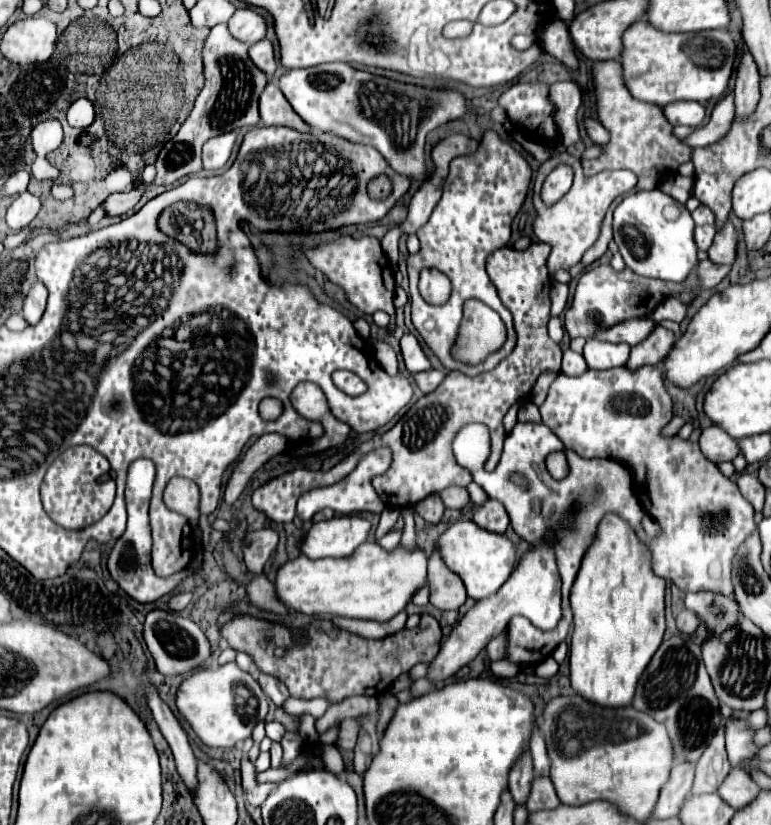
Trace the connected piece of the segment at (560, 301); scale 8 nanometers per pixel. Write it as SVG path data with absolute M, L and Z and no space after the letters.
M554 283L552 287L552 315L562 315L568 299L568 285Z

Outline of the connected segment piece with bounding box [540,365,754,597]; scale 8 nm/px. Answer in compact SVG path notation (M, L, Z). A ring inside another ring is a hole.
M644 365L638 369L614 367L606 371L588 369L578 377L558 375L550 385L548 397L540 407L542 421L552 429L554 435L566 445L566 449L576 451L582 457L606 457L616 461L626 461L634 467L636 475L636 497L642 501L644 511L660 523L662 535L648 543L652 551L652 567L664 579L670 579L680 591L712 591L718 595L732 595L730 587L730 563L734 559L734 547L754 531L754 509L738 491L738 485L724 477L718 467L702 455L698 443L682 441L678 437L660 437L662 427L672 419L672 401L664 389L662 369L656 365ZM646 455L652 455L650 467L646 465Z

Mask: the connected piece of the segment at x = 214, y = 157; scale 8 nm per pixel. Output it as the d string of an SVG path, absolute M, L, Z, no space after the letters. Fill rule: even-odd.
M224 133L224 135L218 135L210 141L206 141L204 151L202 151L202 169L204 171L222 169L232 153L234 141L236 141L234 133Z

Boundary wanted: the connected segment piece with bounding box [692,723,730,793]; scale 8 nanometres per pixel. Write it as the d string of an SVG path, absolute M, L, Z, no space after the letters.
M722 723L714 739L710 741L710 745L696 763L692 793L714 793L716 787L722 783L722 779L726 779L728 771L730 771L730 761L724 749L724 723Z

